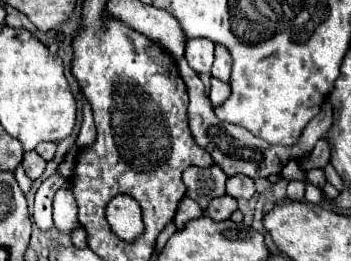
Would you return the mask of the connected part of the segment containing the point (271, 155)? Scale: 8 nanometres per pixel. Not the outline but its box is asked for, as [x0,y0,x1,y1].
[179,59,333,179]

